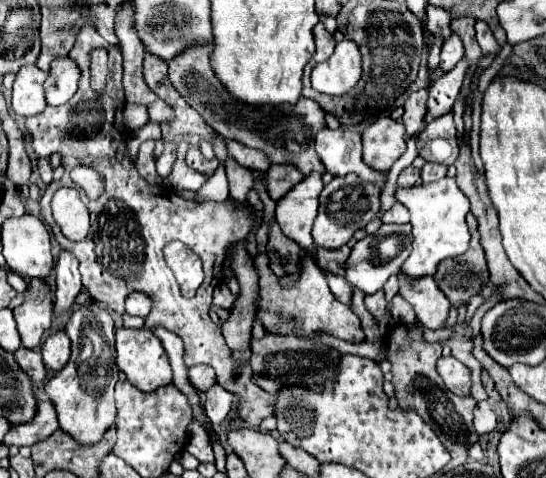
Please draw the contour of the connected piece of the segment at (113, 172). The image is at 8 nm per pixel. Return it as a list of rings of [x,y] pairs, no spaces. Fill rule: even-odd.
[[[93,24],[83,26],[77,36],[69,58],[79,66],[81,80],[75,96],[59,106],[47,108],[39,118],[27,118],[25,128],[31,134],[31,144],[37,156],[51,156],[59,152],[63,158],[65,174],[61,180],[49,184],[45,194],[41,196],[41,214],[49,224],[59,246],[75,254],[79,260],[79,270],[83,276],[83,286],[93,294],[97,302],[103,302],[109,310],[123,314],[125,298],[131,290],[143,290],[151,294],[152,310],[145,318],[145,327],[167,328],[175,332],[185,344],[185,364],[209,364],[215,368],[219,384],[239,396],[239,418],[251,426],[259,426],[265,416],[273,414],[273,396],[265,390],[259,390],[255,380],[251,378],[251,366],[245,362],[235,362],[229,346],[221,334],[221,326],[217,326],[211,316],[211,300],[213,288],[223,280],[223,258],[225,248],[233,240],[245,240],[251,232],[255,212],[251,206],[239,206],[235,200],[213,202],[205,200],[201,206],[187,206],[177,192],[169,194],[169,188],[149,186],[137,172],[133,160],[127,154],[127,128],[123,126],[123,108],[125,96],[121,86],[121,50],[117,46],[107,44]],[[95,48],[109,50],[109,84],[103,94],[97,94],[89,86],[89,52]],[[75,166],[91,166],[105,180],[105,190],[97,200],[83,200],[91,212],[91,232],[81,242],[67,240],[59,226],[51,216],[51,198],[59,186],[69,186],[69,172]],[[171,240],[185,242],[199,258],[203,258],[205,280],[193,298],[181,296],[179,284],[173,280],[171,268],[165,264],[163,248]]]

